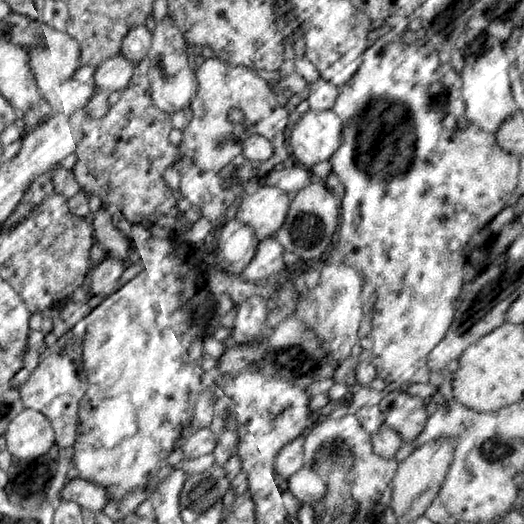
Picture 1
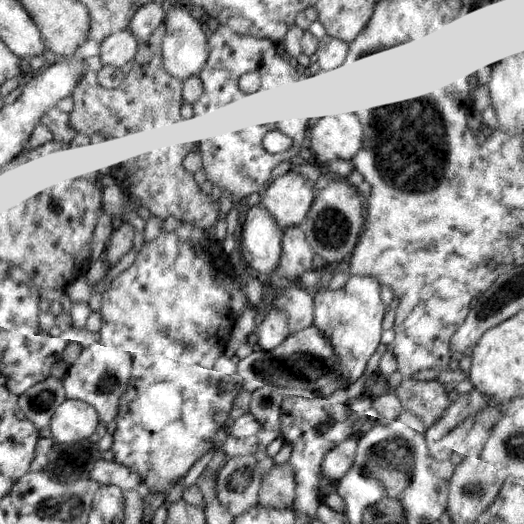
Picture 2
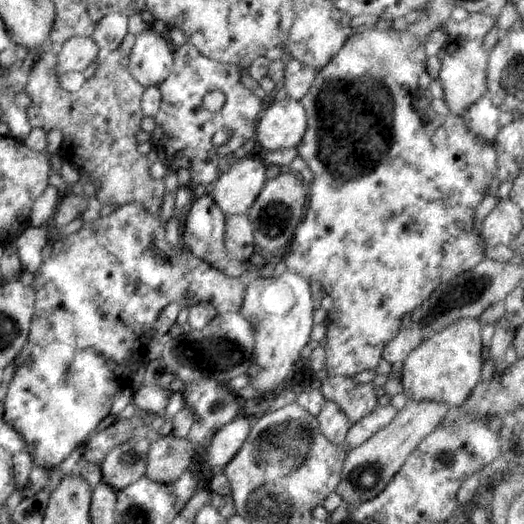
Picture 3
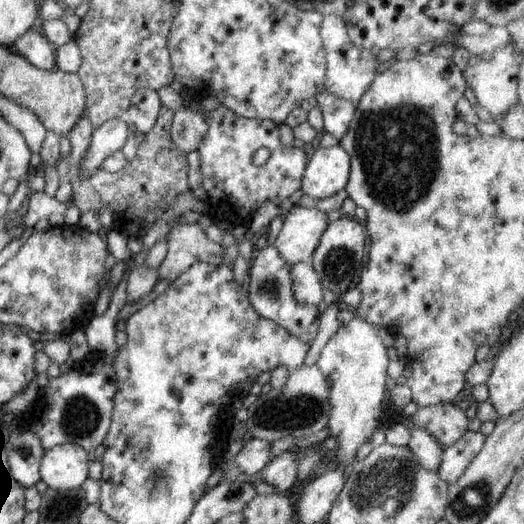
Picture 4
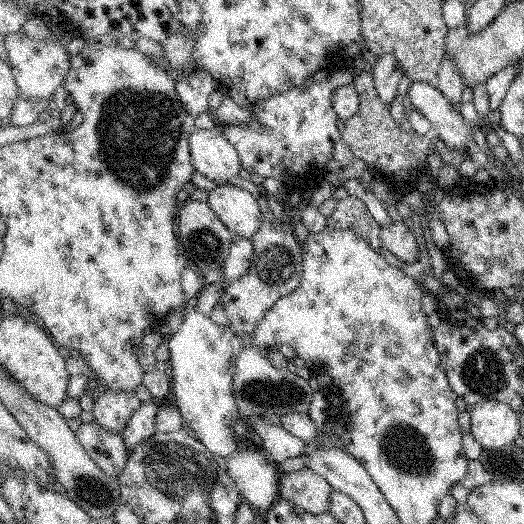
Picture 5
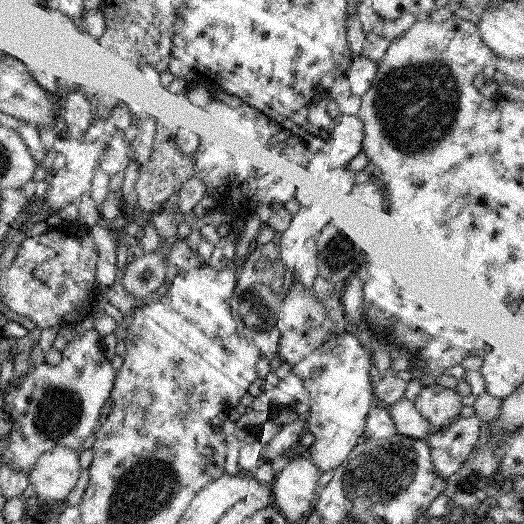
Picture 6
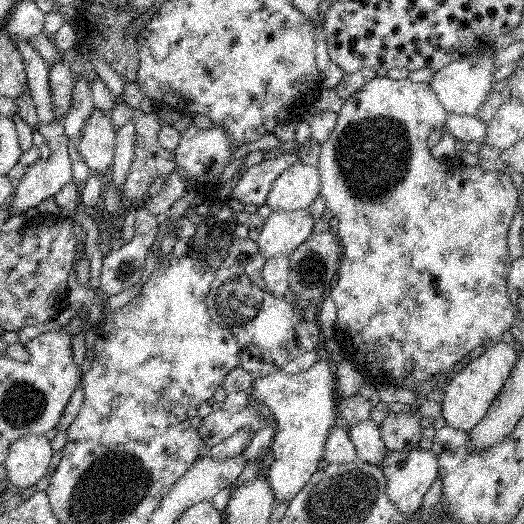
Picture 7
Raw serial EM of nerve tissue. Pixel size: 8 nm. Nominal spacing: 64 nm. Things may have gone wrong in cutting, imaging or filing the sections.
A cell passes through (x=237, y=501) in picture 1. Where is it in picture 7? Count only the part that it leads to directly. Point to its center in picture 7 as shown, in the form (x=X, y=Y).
(x=198, y=522)

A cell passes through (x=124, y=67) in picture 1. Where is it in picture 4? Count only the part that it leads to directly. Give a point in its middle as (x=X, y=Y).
(x=109, y=137)

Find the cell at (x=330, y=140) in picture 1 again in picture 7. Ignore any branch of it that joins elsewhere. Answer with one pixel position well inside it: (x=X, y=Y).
(x=294, y=189)

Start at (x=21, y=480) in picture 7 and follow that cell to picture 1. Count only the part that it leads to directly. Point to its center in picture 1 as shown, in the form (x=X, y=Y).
(x=30, y=435)

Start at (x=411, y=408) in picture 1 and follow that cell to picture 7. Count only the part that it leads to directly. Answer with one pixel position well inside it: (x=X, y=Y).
(x=399, y=431)

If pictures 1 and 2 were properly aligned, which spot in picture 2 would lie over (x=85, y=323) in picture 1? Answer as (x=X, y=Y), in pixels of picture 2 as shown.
(x=99, y=304)

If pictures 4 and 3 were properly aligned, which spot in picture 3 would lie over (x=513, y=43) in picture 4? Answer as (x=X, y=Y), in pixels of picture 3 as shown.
(x=484, y=30)

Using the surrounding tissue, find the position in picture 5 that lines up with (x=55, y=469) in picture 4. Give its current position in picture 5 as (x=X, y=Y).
(x=506, y=425)

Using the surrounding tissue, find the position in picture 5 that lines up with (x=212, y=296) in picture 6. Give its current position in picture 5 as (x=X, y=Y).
(x=325, y=257)

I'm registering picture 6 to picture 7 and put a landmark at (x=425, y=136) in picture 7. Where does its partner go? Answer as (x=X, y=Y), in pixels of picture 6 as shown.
(x=469, y=76)

